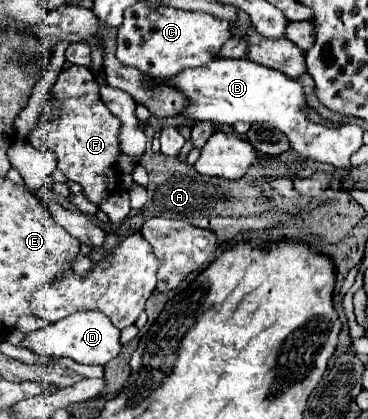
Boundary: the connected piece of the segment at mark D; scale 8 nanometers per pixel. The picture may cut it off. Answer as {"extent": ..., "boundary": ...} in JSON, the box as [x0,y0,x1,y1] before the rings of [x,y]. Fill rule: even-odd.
{"extent":[24,312,122,364],"boundary":[[[74,312],[68,318],[62,318],[54,324],[44,326],[42,330],[26,334],[24,348],[50,358],[72,358],[80,364],[106,364],[114,358],[118,358],[122,344],[120,344],[120,330],[114,328],[108,316],[102,316],[102,312]]]}

